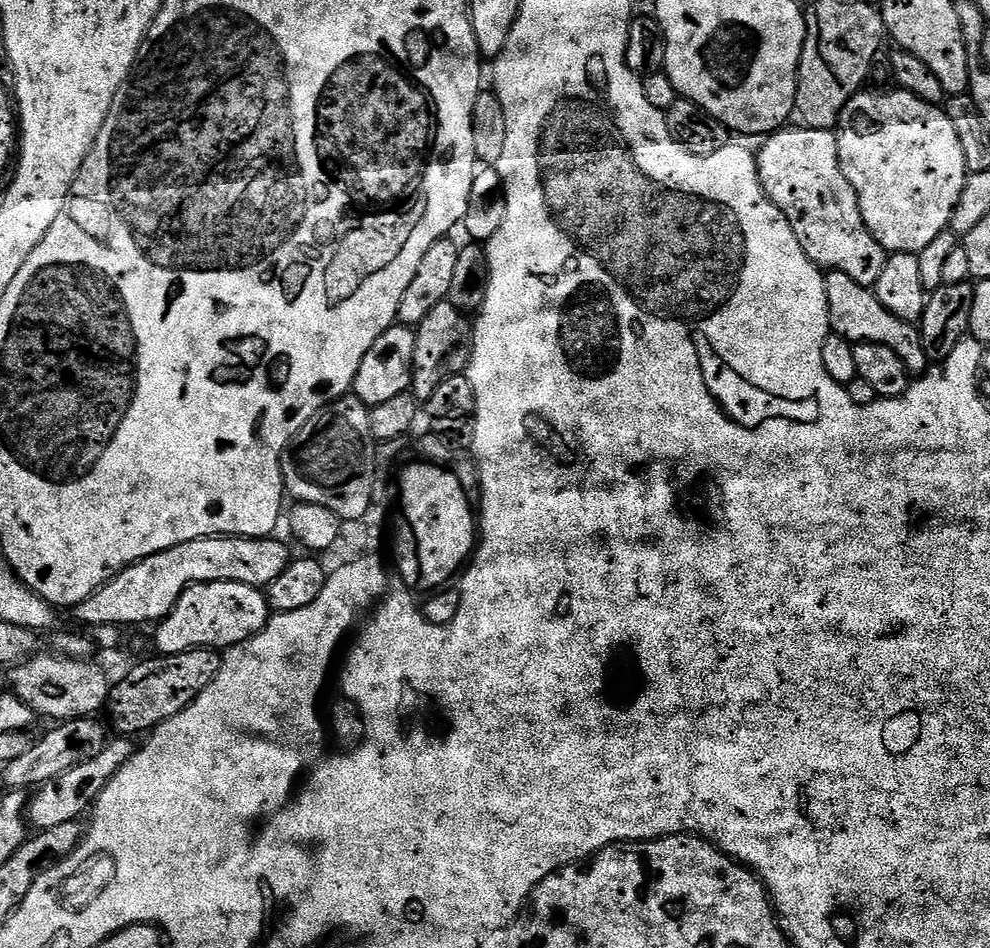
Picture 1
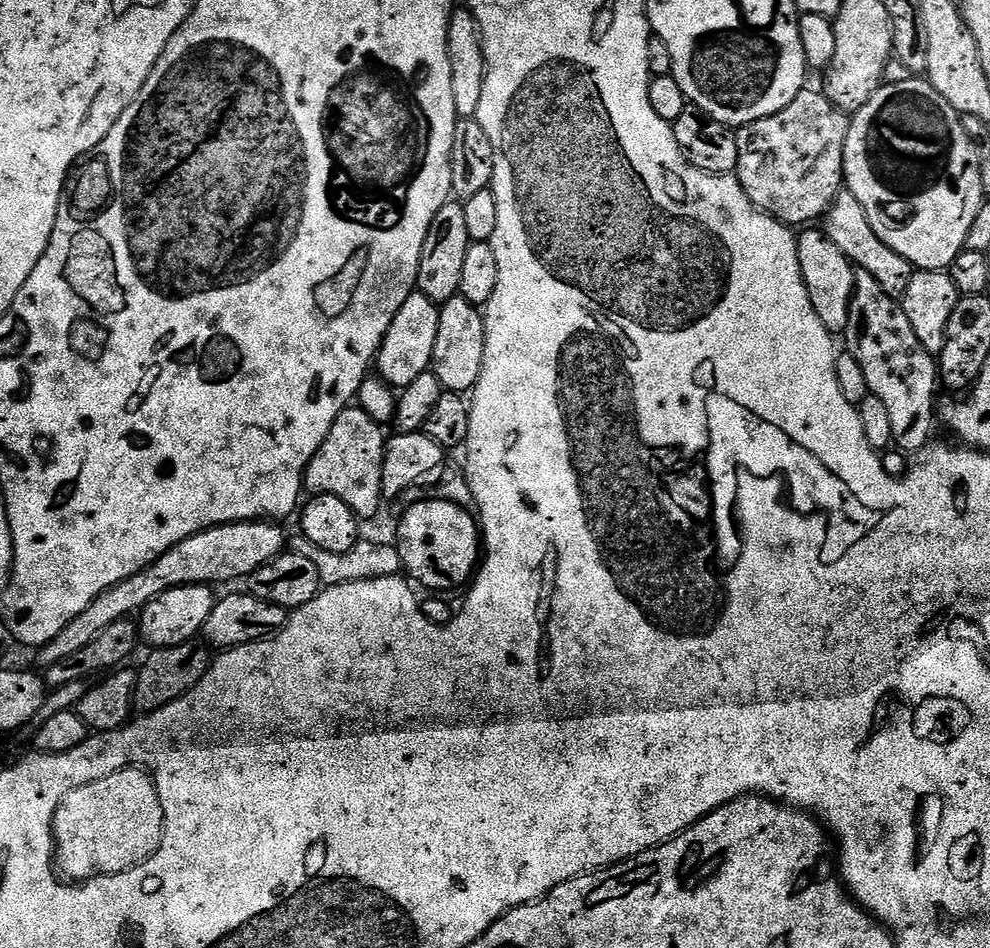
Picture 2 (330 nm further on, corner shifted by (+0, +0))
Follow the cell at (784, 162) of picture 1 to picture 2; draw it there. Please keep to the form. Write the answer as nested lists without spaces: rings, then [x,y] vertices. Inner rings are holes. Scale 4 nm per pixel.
[[[841,190],[836,195],[836,201],[828,207],[828,215],[823,224],[823,231],[830,238],[830,242],[834,242],[834,246],[838,246],[838,250],[846,254],[850,263],[859,271],[870,273],[878,282],[878,286],[882,286],[882,290],[886,290],[886,294],[890,294],[897,302],[903,301],[906,286],[910,286],[914,271],[912,264],[902,258],[902,254],[890,250],[890,246],[886,246],[886,242],[882,242],[878,234],[874,234],[874,226],[870,226],[870,218],[866,218],[862,202],[858,202],[852,192]]]

